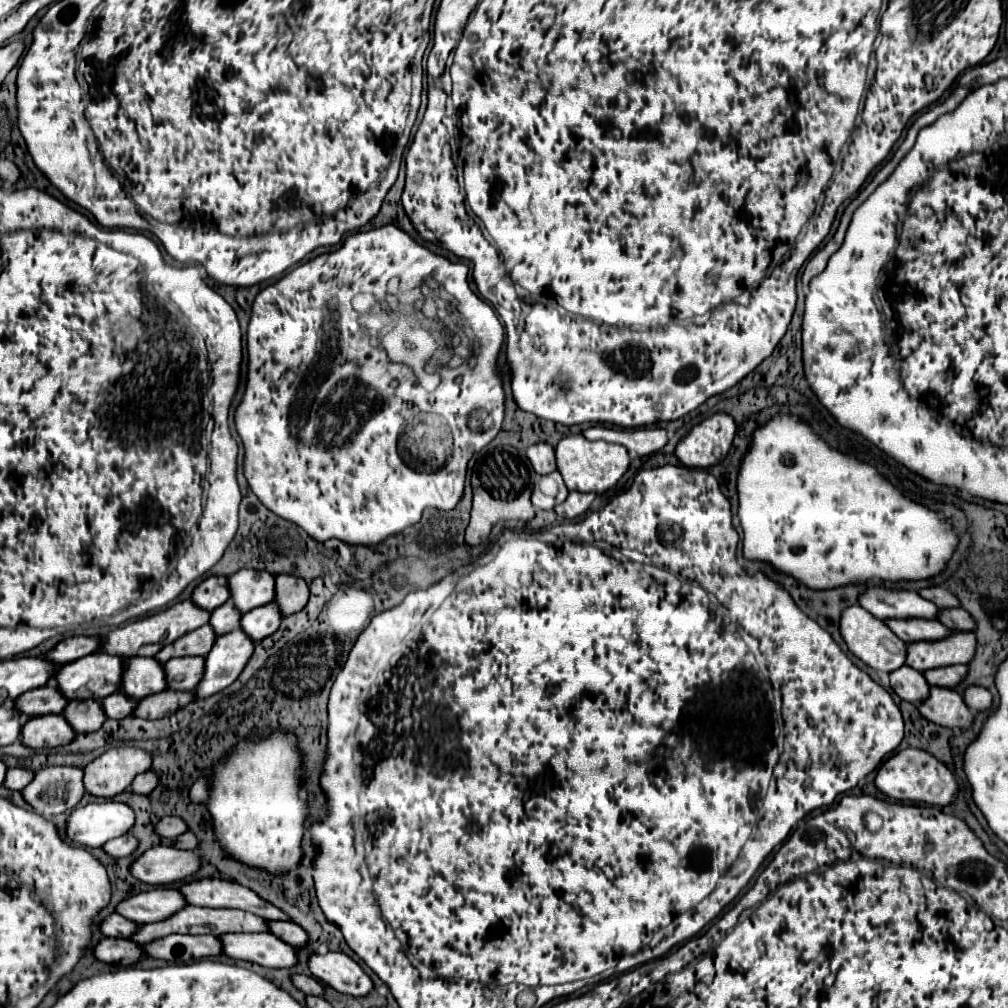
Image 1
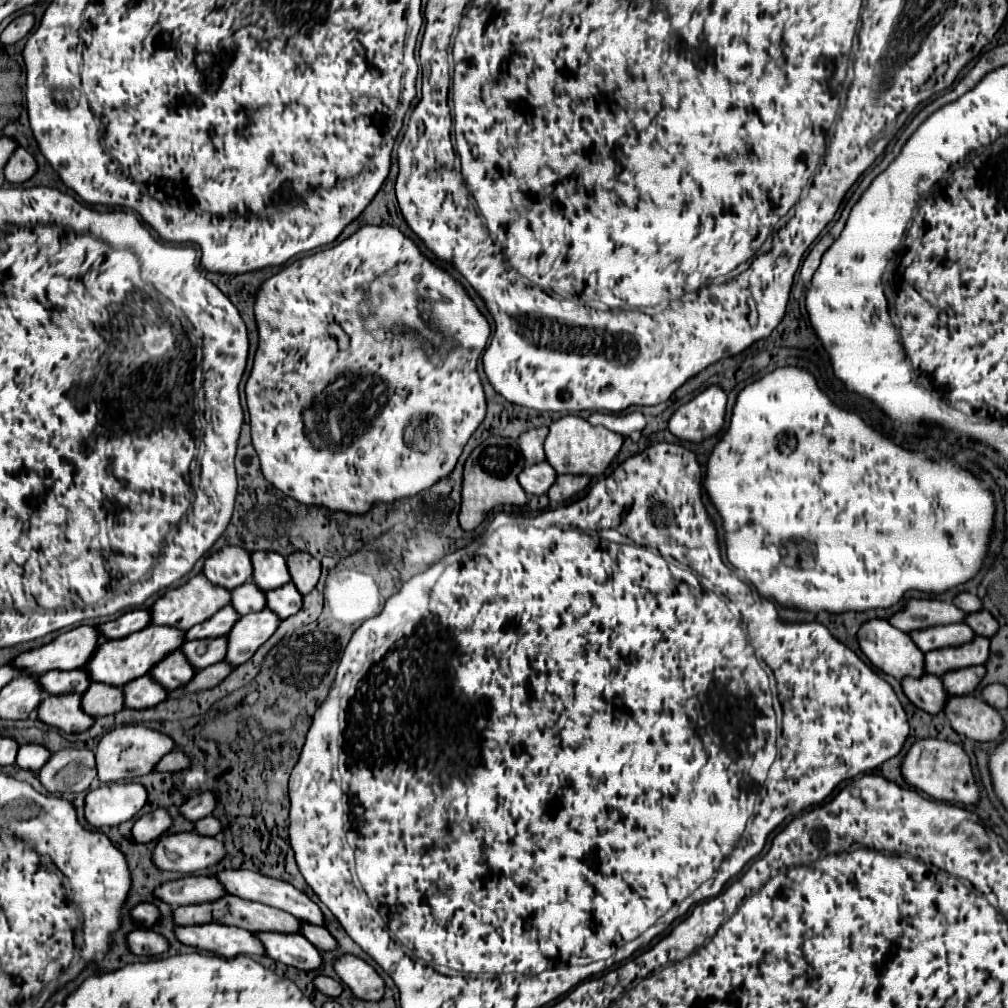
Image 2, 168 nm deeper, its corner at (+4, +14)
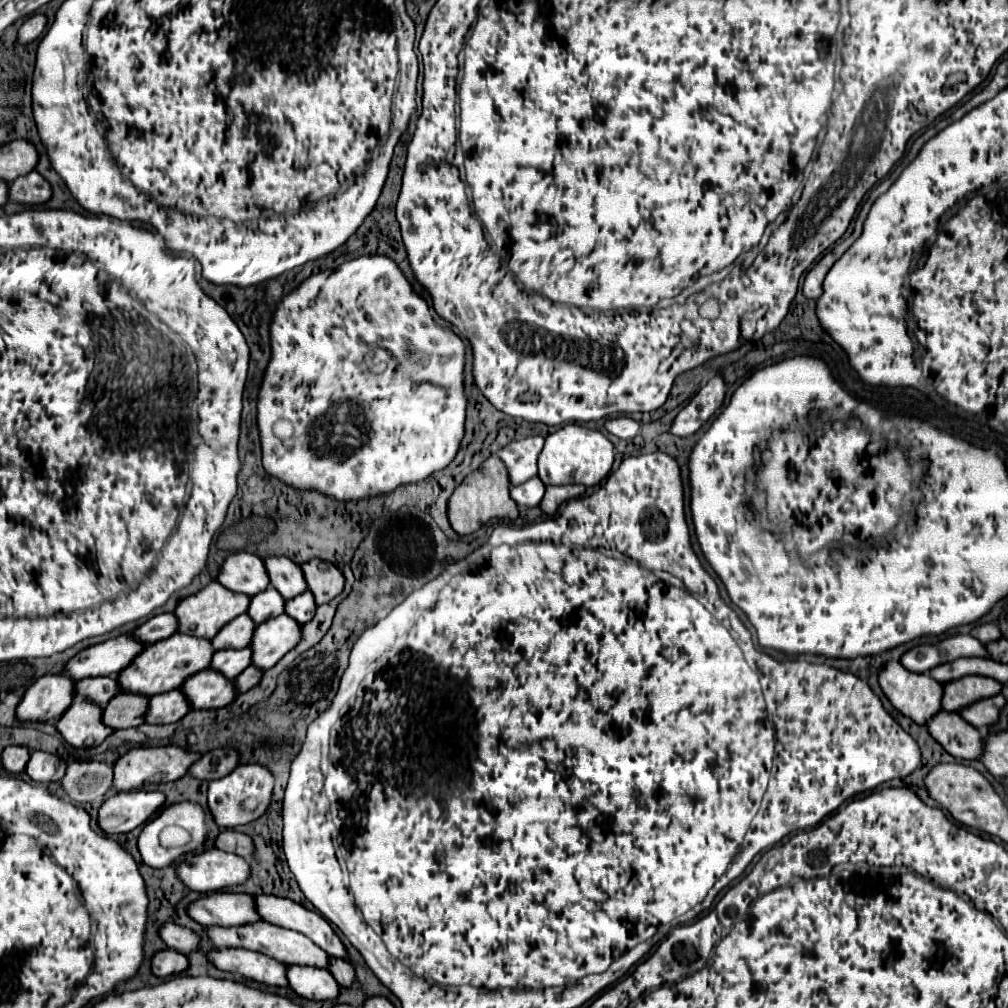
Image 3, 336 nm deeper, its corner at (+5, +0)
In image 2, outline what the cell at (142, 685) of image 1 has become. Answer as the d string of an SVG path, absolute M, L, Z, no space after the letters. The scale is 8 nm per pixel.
M178 652L168 654L160 664L156 664L150 670L152 678L158 680L158 684L166 686L166 690L180 690L182 686L186 686L186 682L190 682L190 678L194 678L196 668L186 660L186 656Z

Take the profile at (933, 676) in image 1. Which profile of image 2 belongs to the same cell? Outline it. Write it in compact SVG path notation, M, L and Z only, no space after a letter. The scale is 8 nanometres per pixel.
M970 666L970 668L948 672L942 678L942 682L950 696L962 696L962 694L972 694L978 688L984 674L986 674L984 666Z

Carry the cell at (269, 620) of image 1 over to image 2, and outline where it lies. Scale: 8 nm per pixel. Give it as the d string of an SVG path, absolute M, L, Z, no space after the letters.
M288 582L286 586L280 586L276 590L268 590L266 598L268 598L268 608L272 612L276 612L282 620L290 618L290 616L298 614L298 610L302 610L302 594L298 592L298 588L292 582Z

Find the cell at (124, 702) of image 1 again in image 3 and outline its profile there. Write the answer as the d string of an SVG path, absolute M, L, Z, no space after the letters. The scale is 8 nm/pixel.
M179 690L163 692L163 694L149 698L145 722L147 724L171 724L171 722L181 720L189 710L191 706L187 704L185 696Z

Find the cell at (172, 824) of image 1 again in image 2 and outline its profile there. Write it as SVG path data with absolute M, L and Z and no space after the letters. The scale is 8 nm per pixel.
M202 792L202 794L198 794L198 796L192 796L192 798L180 808L180 812L182 812L188 820L198 822L200 818L210 816L212 810L216 808L216 804L218 804L216 794L212 794L212 792Z

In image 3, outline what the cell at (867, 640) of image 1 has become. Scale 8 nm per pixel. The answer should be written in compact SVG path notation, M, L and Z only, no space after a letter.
M889 660L881 666L879 686L899 712L921 726L941 710L941 684L929 674L903 668L899 660Z

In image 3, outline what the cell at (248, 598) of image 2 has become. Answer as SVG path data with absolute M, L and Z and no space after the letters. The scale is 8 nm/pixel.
M267 588L265 592L251 598L247 614L255 624L261 624L261 622L265 622L269 618L281 616L283 606L285 606L285 600L275 592L275 588Z

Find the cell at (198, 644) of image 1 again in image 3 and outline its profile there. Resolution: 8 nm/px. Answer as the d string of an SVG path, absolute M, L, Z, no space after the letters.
M247 614L237 616L229 624L225 624L215 638L211 638L213 650L223 650L223 648L245 648L249 646L249 640L253 636L255 624L249 620Z

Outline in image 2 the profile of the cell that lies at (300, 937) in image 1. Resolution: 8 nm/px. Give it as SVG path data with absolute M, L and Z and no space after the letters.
M304 922L302 934L304 934L304 938L308 938L322 952L328 952L328 950L336 950L338 948L336 938L326 928L322 928L322 926L312 926L312 924L306 924Z

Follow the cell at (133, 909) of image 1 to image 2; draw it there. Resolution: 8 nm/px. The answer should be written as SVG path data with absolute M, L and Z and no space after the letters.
M186 876L182 880L162 884L154 894L170 906L188 906L194 902L210 902L214 898L222 898L222 894L228 892L216 876Z

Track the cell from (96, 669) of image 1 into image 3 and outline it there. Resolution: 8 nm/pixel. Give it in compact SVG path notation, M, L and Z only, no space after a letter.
M173 634L165 640L159 640L155 644L149 644L143 648L141 654L133 658L129 666L125 666L117 674L117 686L121 692L129 694L141 694L141 696L153 696L161 692L169 692L181 686L181 682L199 670L205 670L211 662L213 648L209 640L201 640L195 636L185 636L185 634Z

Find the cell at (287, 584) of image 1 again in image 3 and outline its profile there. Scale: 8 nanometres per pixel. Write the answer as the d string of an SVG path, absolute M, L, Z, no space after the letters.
M311 560L301 564L307 588L313 592L315 604L327 604L329 600L333 600L337 594L341 594L343 590L343 574L337 566L333 566L331 562L321 562L321 560Z

